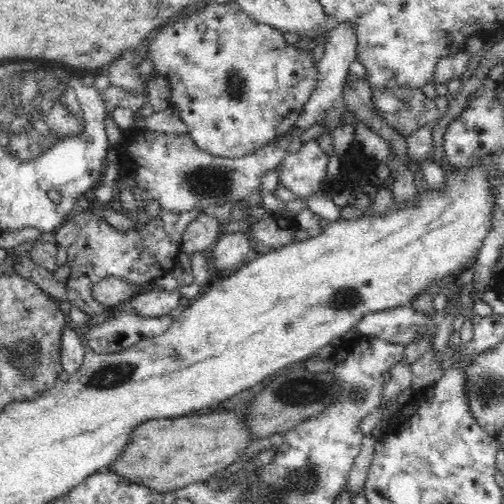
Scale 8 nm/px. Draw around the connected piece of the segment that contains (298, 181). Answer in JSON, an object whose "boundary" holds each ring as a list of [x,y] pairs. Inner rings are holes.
{"boundary":[[[315,139],[304,143],[296,153],[289,153],[281,163],[281,169],[278,171],[279,182],[286,185],[298,197],[306,198],[321,190],[321,184],[324,182],[327,174],[328,155],[322,151],[322,148],[316,143]]]}

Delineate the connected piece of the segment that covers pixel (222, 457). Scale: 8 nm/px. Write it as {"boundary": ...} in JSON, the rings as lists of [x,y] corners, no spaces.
{"boundary":[[[212,412],[201,415],[184,415],[179,417],[152,419],[140,424],[132,432],[130,444],[126,444],[124,452],[110,464],[116,475],[120,475],[122,483],[142,484],[153,492],[166,494],[174,489],[186,488],[188,484],[196,484],[207,481],[216,472],[228,468],[230,464],[238,462],[240,456],[248,450],[248,446],[254,442],[252,433],[246,427],[244,416],[224,412]]]}

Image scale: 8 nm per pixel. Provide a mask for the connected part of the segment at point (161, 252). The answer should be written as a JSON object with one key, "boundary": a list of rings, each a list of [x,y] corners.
{"boundary":[[[90,207],[79,215],[72,216],[72,220],[64,222],[55,234],[58,244],[67,250],[67,263],[71,269],[66,283],[70,306],[84,311],[93,319],[102,317],[107,314],[108,309],[98,304],[92,295],[94,284],[100,280],[117,276],[128,284],[146,286],[170,273],[178,263],[184,231],[198,215],[197,210],[178,214],[161,211],[157,219],[150,219],[150,222],[137,225],[126,232],[110,226],[102,215],[96,216]]]}

